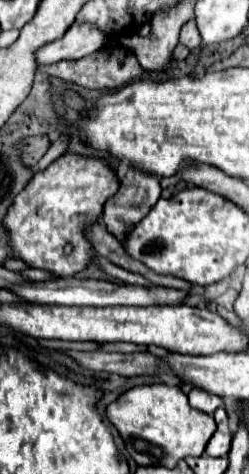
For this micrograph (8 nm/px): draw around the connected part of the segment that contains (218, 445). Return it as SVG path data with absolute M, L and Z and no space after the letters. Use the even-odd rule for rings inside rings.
M219 407L215 411L215 423L217 423L217 431L213 433L213 437L207 443L205 453L209 457L223 457L229 453L231 449L231 431L229 431L229 423L227 423L227 413L223 407Z

